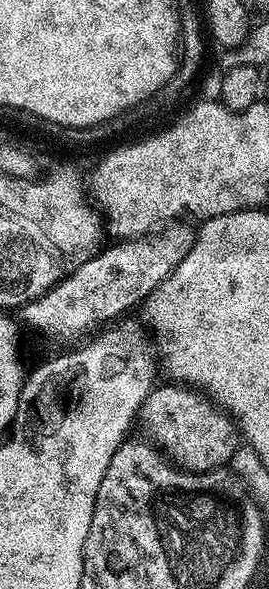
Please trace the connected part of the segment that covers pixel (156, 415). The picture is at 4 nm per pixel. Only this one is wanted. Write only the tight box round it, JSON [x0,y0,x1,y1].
[137,382,239,472]

